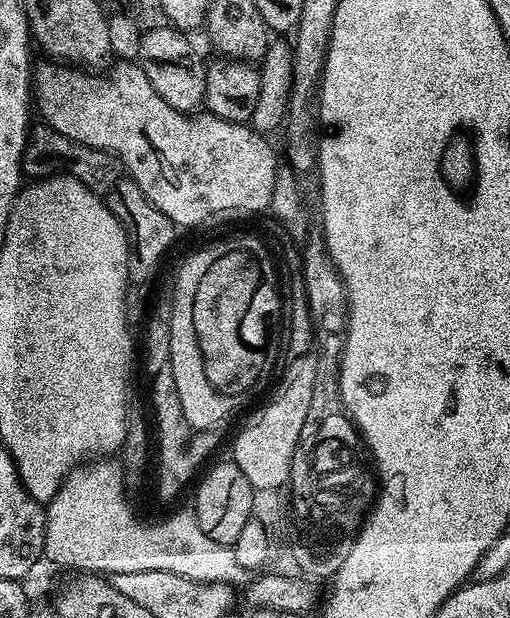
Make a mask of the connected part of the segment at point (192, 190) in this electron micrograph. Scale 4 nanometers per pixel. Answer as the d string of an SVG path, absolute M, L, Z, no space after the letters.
M47 61L35 68L34 71L34 107L40 115L57 131L57 136L71 139L73 143L81 143L87 147L94 147L98 151L106 151L109 155L115 157L122 164L127 174L138 185L138 189L142 189L142 193L150 202L155 205L162 213L166 213L166 217L177 228L190 229L199 228L197 219L202 219L205 215L211 214L211 211L217 211L223 207L241 206L248 213L264 213L270 208L270 197L272 190L276 184L276 173L278 164L276 164L276 151L267 143L269 141L263 134L252 129L248 123L231 123L225 119L219 119L217 115L211 113L188 113L174 109L174 105L166 105L166 101L162 101L162 97L154 89L154 85L150 85L150 81L146 77L143 66L139 62L133 63L116 63L113 62L103 73L89 73L87 70L81 69L75 65L61 65L56 61Z

